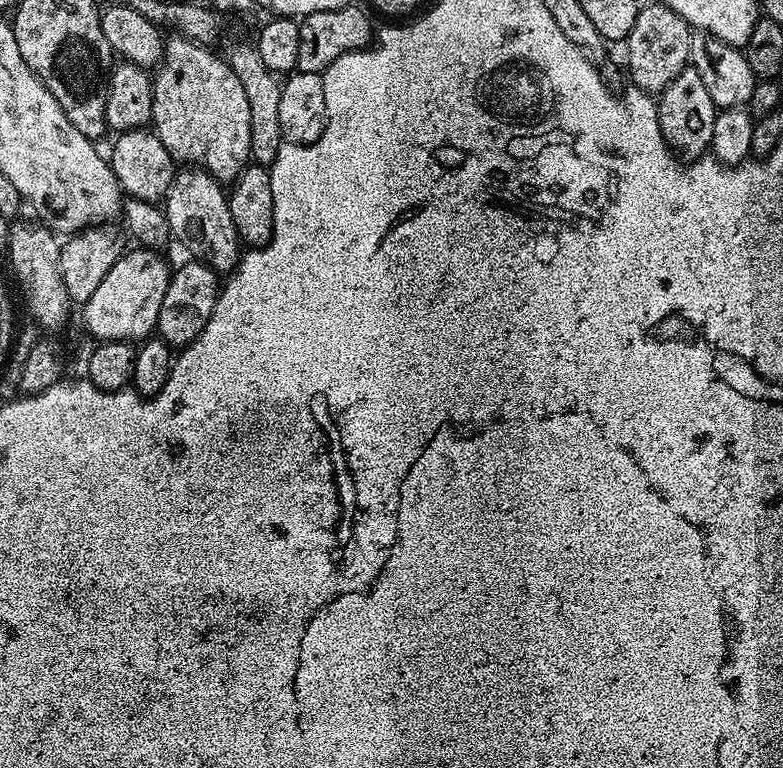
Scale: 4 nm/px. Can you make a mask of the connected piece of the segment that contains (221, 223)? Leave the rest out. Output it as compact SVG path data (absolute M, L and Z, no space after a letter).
M184 166L176 173L176 177L170 182L170 190L165 194L162 207L164 217L168 220L168 231L182 247L189 253L189 257L203 260L218 274L228 274L235 269L242 255L242 241L236 233L234 218L230 218L230 206L228 197L221 181L215 180L210 173L199 166Z

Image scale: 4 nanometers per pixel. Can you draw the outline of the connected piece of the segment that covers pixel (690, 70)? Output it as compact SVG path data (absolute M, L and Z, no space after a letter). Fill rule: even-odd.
M689 66L682 69L678 78L674 78L659 93L656 109L664 141L677 157L687 158L689 161L699 160L711 149L714 118L718 109L714 98L710 98L710 90L706 90L706 82L702 82L702 74L698 74L696 68Z

